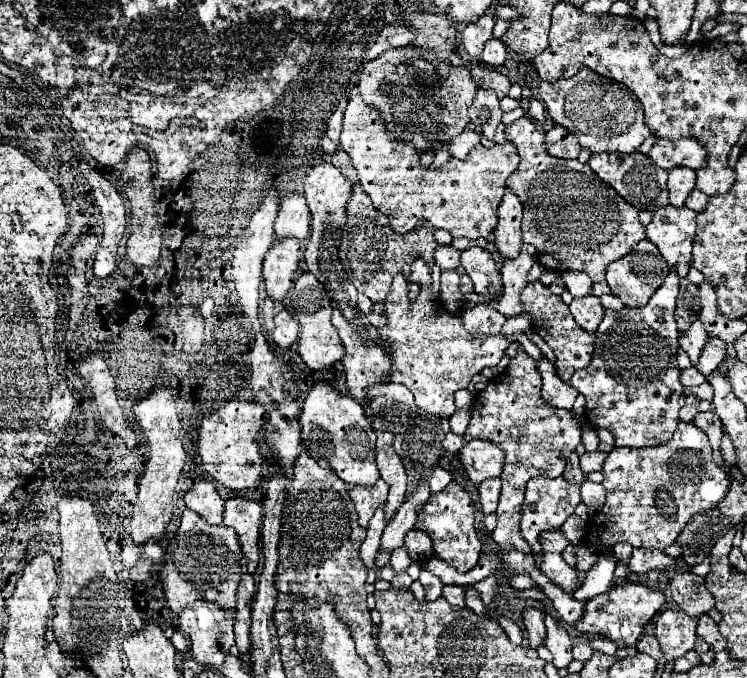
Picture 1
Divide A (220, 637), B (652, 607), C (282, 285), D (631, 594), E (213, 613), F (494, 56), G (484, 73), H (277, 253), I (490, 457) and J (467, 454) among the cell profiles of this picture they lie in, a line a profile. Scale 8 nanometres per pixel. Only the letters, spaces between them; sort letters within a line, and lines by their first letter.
A E
B D
C H
F
G
I J

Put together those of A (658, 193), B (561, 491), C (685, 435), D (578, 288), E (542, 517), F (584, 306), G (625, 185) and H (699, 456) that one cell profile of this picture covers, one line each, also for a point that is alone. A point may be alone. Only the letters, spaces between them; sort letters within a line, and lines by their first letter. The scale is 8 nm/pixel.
A G
B E
C H
D
F

